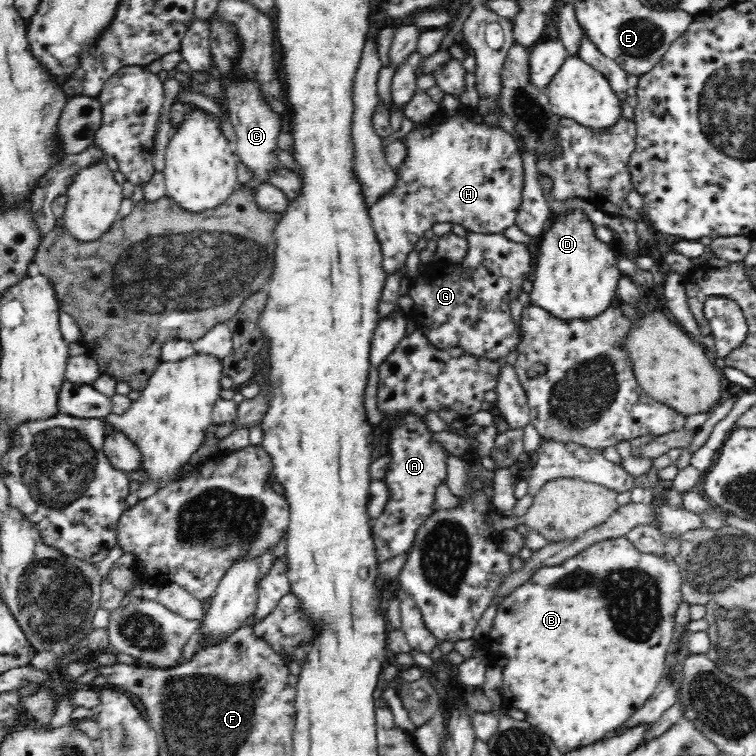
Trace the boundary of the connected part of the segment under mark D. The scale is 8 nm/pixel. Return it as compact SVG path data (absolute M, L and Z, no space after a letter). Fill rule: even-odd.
M582 210L564 211L555 214L553 225L542 235L538 258L534 272L533 289L529 293L532 304L550 313L550 316L569 323L570 321L587 321L599 317L612 305L619 303L616 297L618 281L622 276L617 268L619 250L616 245L602 243L596 239L595 224Z

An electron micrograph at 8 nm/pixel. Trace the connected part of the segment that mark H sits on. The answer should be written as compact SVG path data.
M463 105L454 112L446 112L440 107L433 116L415 123L414 129L400 140L406 144L407 154L394 171L398 172L394 186L370 207L370 219L382 245L384 271L390 276L405 272L408 254L438 222L459 224L466 231L482 235L503 234L506 228L516 224L524 194L525 170L520 143L506 128L498 123L483 122L477 111L472 112Z

